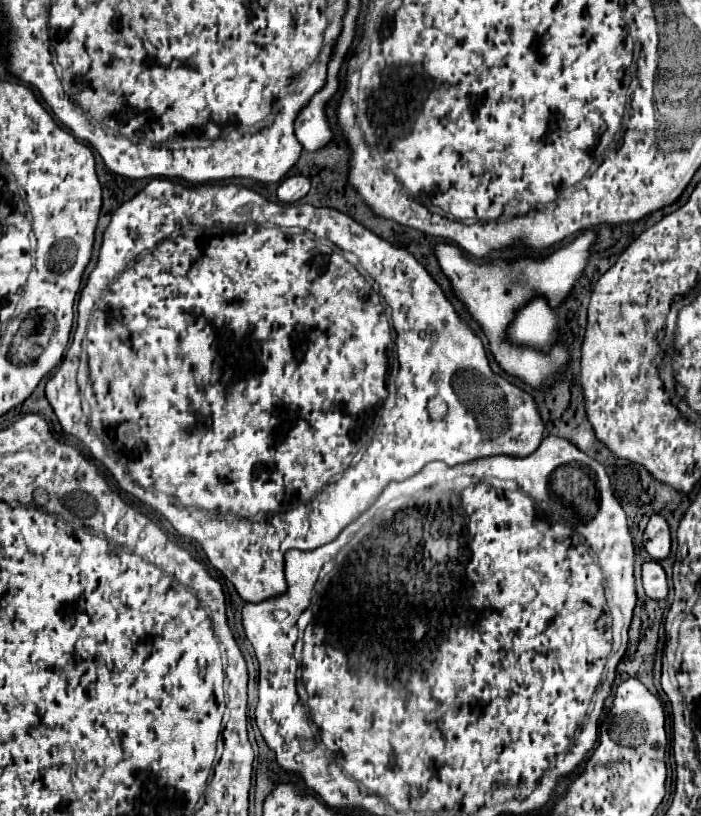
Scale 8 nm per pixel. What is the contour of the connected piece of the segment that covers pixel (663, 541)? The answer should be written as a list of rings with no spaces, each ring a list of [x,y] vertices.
[[[654,514],[644,530],[644,548],[654,560],[664,560],[670,554],[672,548],[672,536],[670,526],[664,520],[664,516]]]

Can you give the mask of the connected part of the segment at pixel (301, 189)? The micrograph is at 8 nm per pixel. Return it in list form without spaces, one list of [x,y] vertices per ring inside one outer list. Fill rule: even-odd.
[[[290,176],[278,186],[276,194],[278,194],[280,202],[292,204],[292,202],[304,198],[308,194],[308,190],[310,190],[310,180],[306,176]]]

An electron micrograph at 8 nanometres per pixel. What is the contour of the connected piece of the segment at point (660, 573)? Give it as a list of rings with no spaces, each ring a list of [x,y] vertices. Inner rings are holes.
[[[644,562],[642,564],[642,582],[644,590],[652,600],[666,600],[668,596],[668,580],[666,572],[658,562]]]

